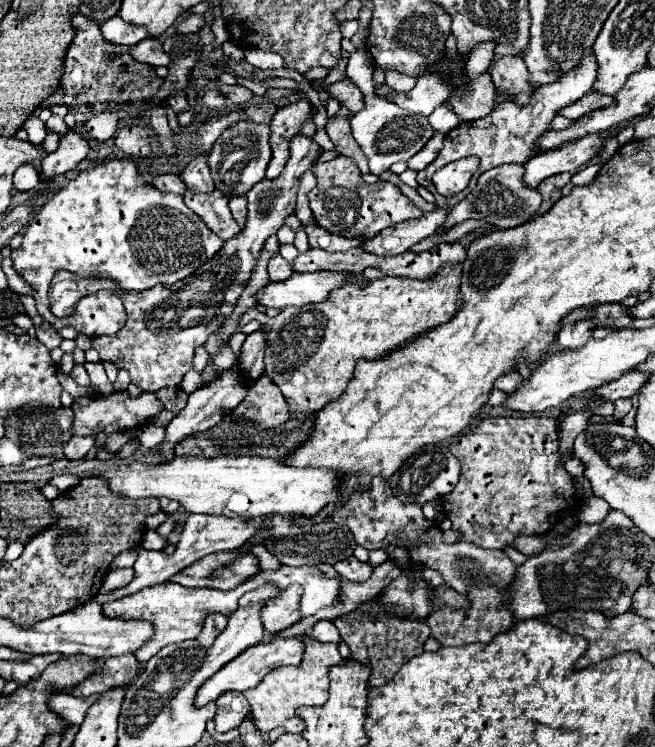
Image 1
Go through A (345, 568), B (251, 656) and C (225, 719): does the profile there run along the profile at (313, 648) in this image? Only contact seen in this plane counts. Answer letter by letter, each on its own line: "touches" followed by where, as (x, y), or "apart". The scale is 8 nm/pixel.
A: apart
B: touches (281, 666)
C: touches (248, 703)

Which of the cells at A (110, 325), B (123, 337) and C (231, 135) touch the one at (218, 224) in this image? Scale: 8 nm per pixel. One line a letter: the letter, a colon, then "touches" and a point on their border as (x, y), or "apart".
A: touches (201, 219)
B: touches (235, 236)
C: touches (221, 192)

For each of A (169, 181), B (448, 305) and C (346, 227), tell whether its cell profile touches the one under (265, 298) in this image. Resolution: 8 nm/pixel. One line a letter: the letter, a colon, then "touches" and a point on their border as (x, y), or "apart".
A: apart
B: touches (329, 296)
C: apart

